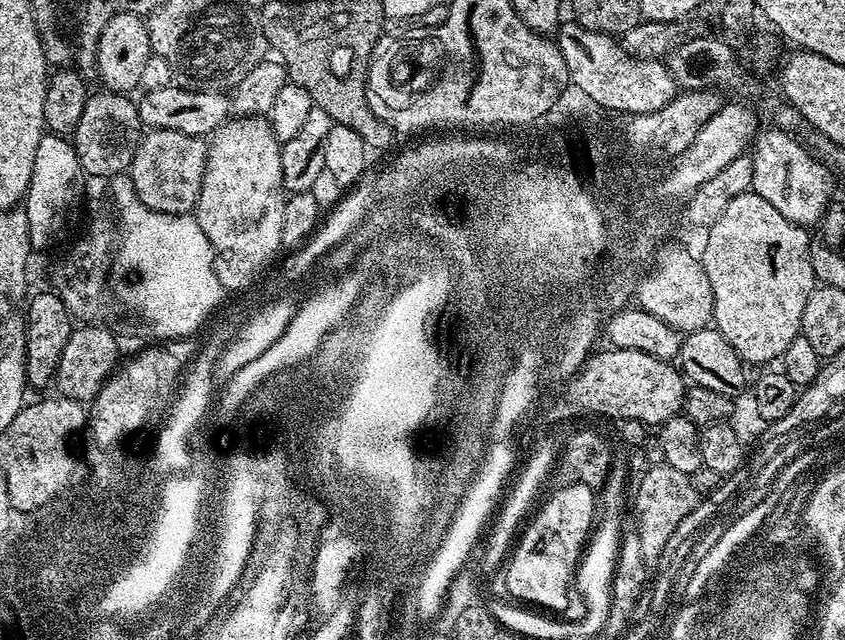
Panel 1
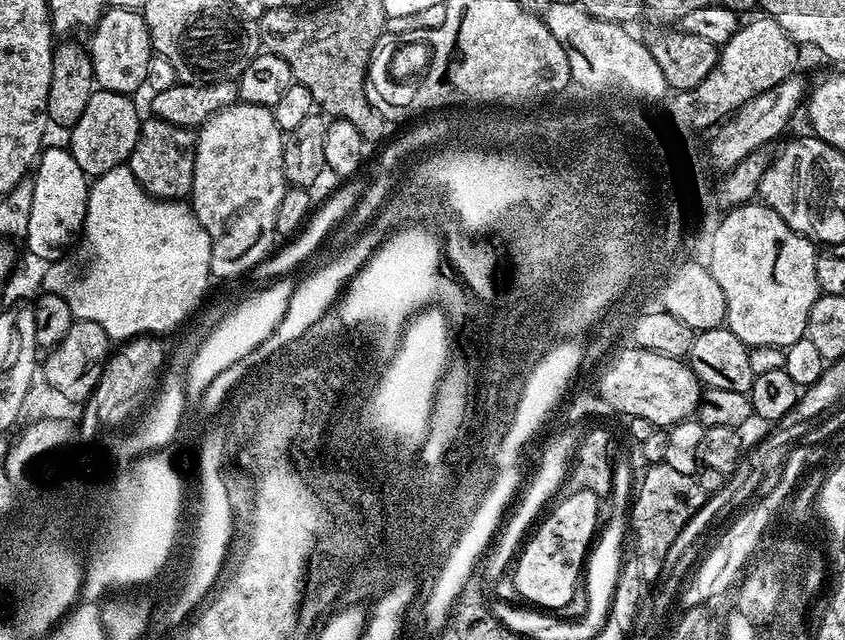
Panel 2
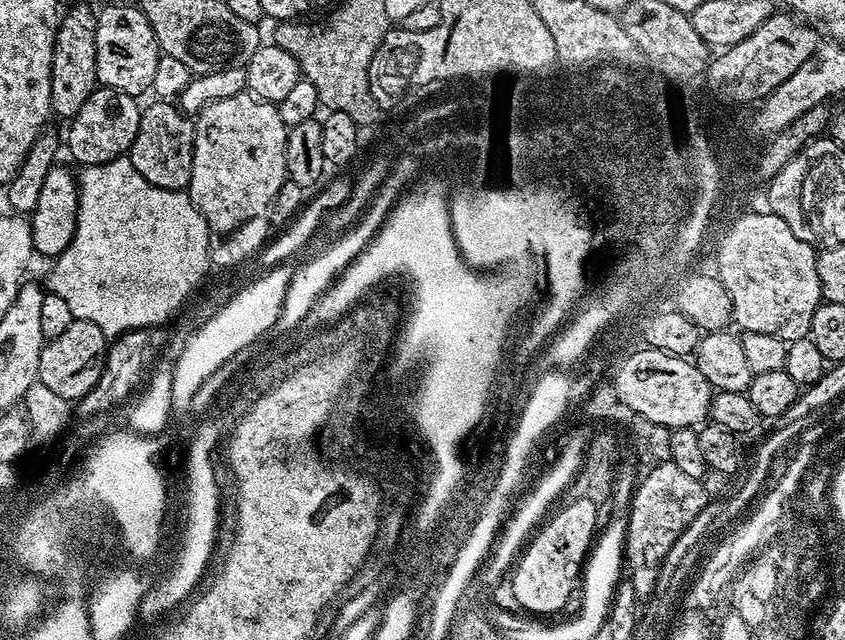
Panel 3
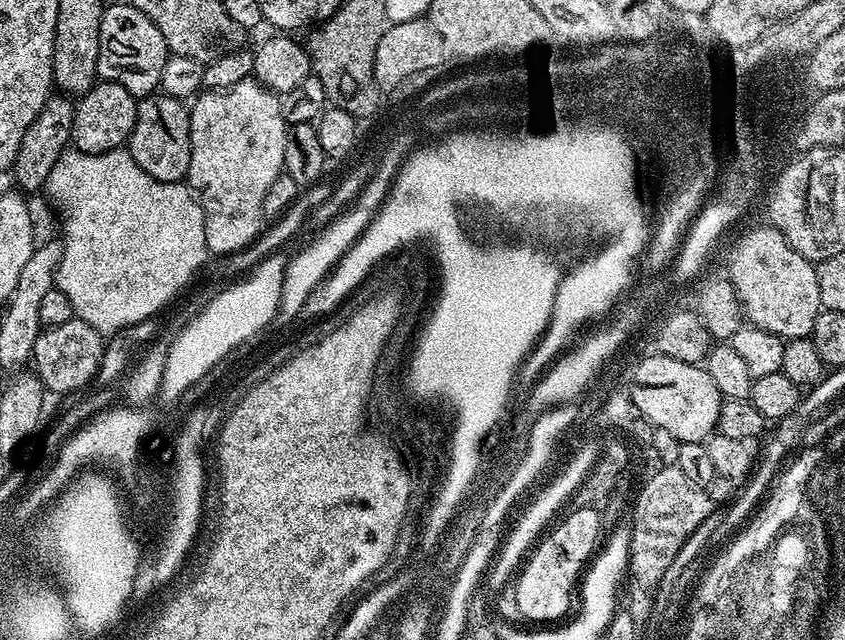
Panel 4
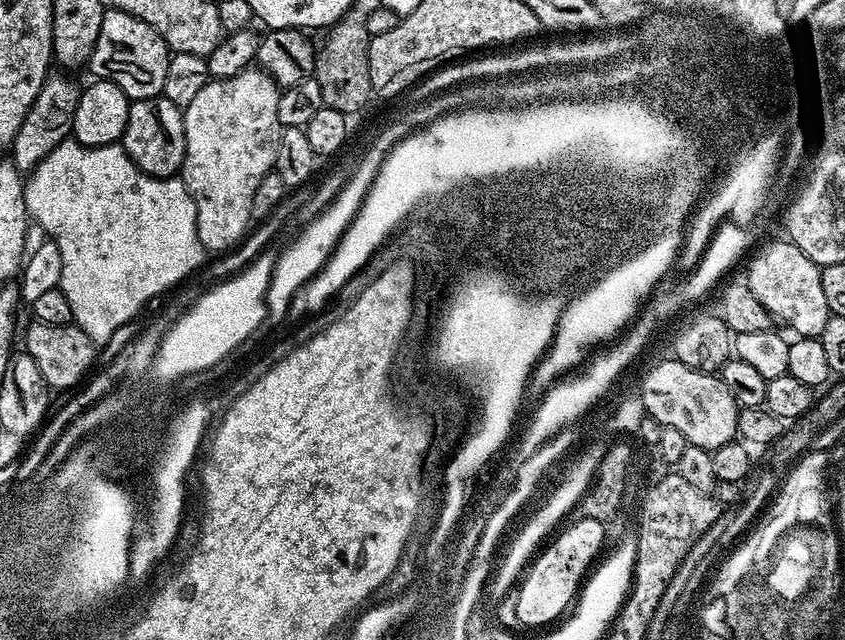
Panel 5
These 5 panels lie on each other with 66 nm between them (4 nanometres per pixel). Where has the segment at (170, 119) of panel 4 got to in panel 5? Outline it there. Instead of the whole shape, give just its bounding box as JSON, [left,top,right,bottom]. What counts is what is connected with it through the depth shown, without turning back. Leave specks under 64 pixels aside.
[122,94,186,176]

